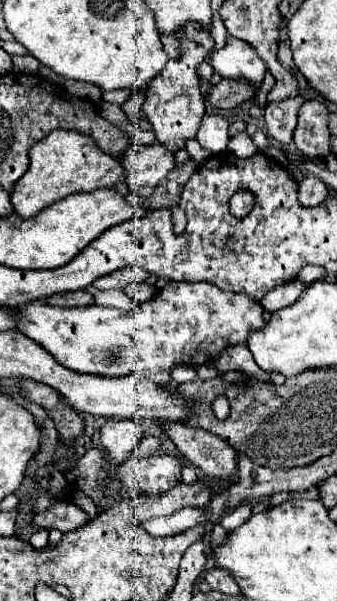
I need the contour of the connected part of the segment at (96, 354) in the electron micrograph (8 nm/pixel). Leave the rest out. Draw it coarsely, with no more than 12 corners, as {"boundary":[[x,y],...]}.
{"boundary":[[171,281],[135,311],[31,301],[63,367],[165,387],[265,327],[263,307]]}

